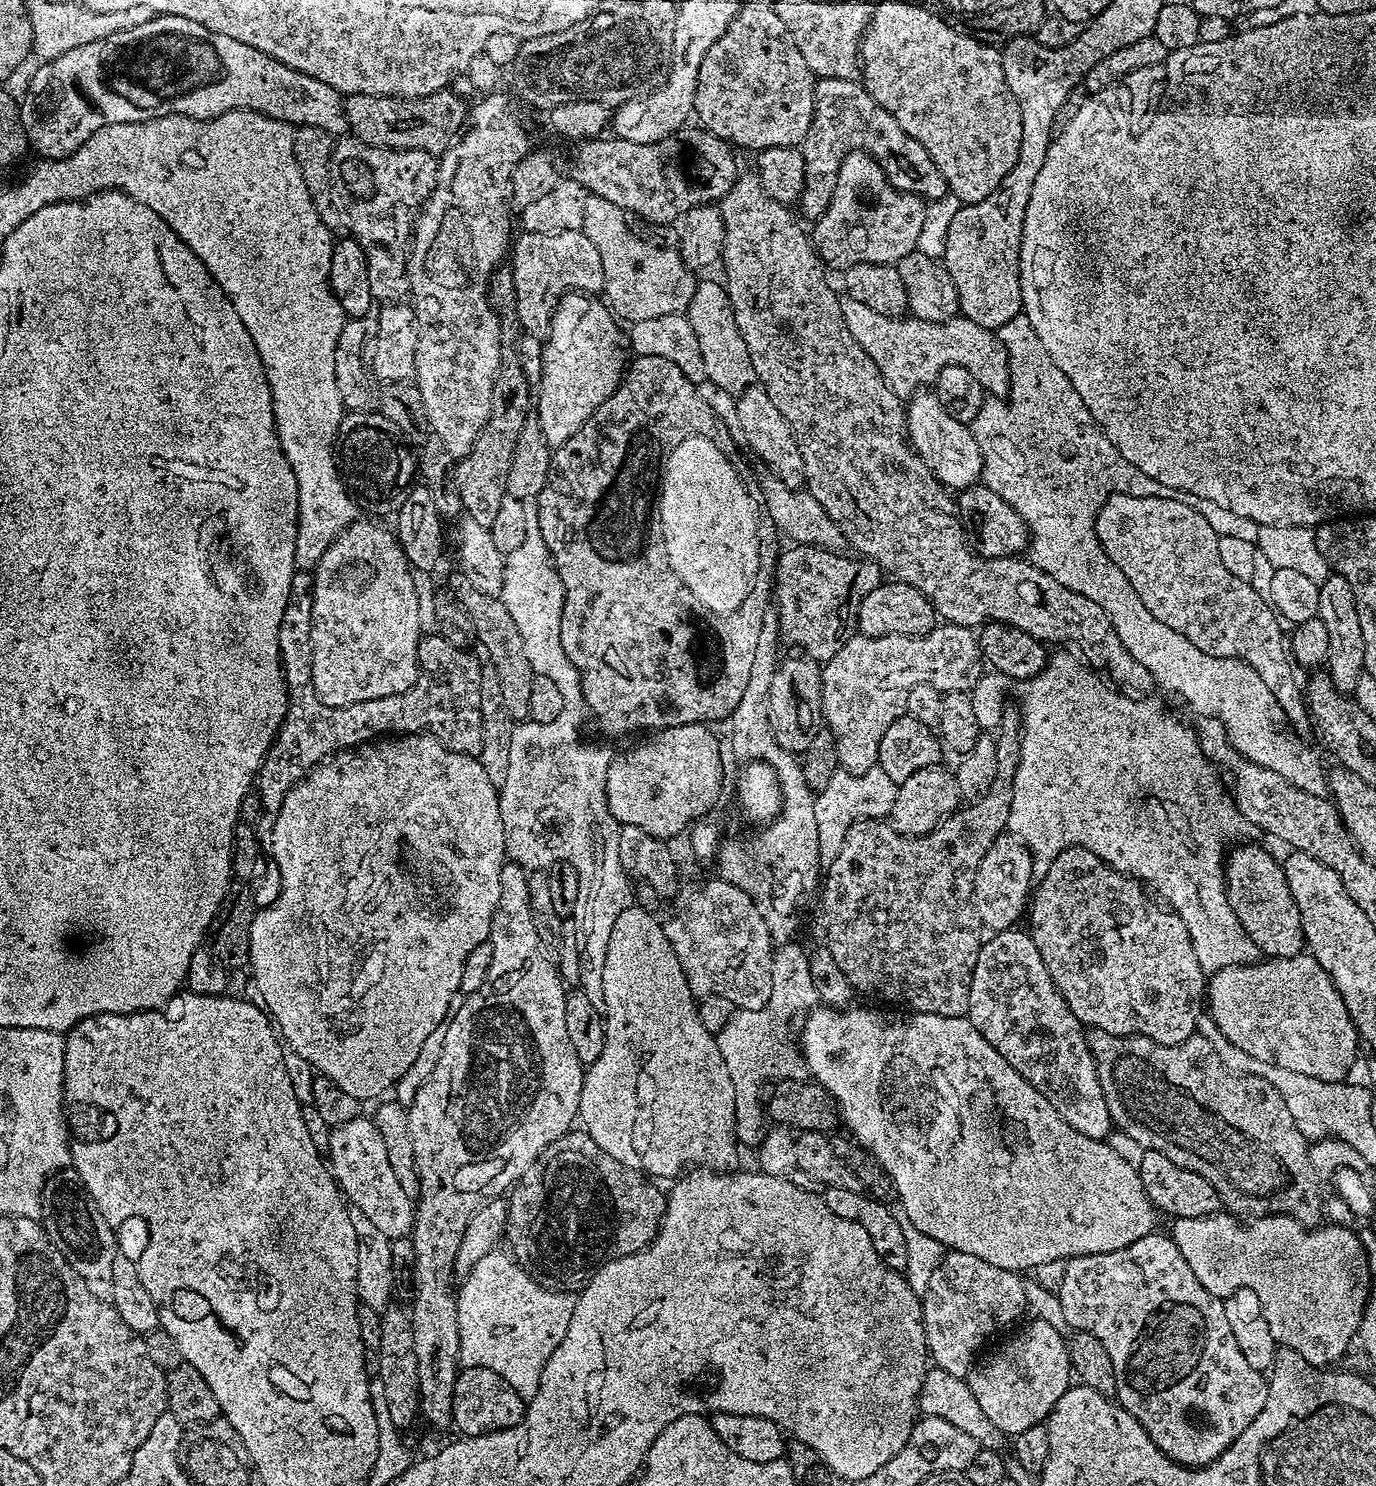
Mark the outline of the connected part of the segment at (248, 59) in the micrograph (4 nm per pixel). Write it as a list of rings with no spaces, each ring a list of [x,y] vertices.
[[[159,14],[148,18],[144,24],[136,24],[133,28],[125,27],[123,31],[103,37],[101,41],[90,42],[89,45],[76,47],[68,53],[52,59],[45,59],[32,76],[28,84],[28,113],[22,116],[22,127],[26,133],[27,143],[38,155],[44,156],[45,161],[66,160],[80,149],[83,144],[89,143],[97,134],[104,131],[110,124],[137,124],[147,120],[167,120],[169,118],[190,117],[195,120],[213,120],[215,116],[225,116],[227,112],[247,110],[260,112],[264,116],[272,116],[275,120],[286,120],[293,126],[305,124],[306,126],[318,126],[326,130],[334,138],[339,138],[349,131],[348,116],[344,112],[344,96],[334,86],[326,86],[326,82],[318,82],[318,78],[310,78],[306,74],[296,72],[290,66],[254,50],[246,42],[238,42],[238,38],[226,38],[226,34],[214,34],[214,30],[206,30],[198,22],[190,22],[190,18],[178,18],[177,16],[161,16]]]

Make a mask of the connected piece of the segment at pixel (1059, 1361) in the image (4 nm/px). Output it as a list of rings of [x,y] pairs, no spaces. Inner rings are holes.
[[[1036,1320],[1033,1324],[1026,1325],[1021,1332],[1014,1333],[1013,1336],[1001,1346],[1001,1348],[994,1349],[989,1356],[981,1355],[976,1363],[972,1365],[970,1371],[968,1371],[966,1381],[970,1390],[974,1394],[974,1398],[978,1402],[978,1406],[981,1407],[982,1414],[986,1414],[986,1418],[988,1418],[990,1422],[994,1422],[997,1433],[1004,1434],[1004,1432],[1008,1432],[1007,1434],[1015,1434],[1037,1427],[1041,1422],[1047,1421],[1048,1413],[1055,1407],[1058,1398],[1060,1398],[1064,1391],[1070,1387],[1070,1371],[1065,1337],[1060,1337],[1060,1332],[1054,1325],[1047,1324],[1044,1320]]]

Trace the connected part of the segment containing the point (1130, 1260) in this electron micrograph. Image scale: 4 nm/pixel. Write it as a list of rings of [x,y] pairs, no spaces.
[[[1149,1234],[1130,1242],[1130,1246],[1122,1246],[1122,1250],[1103,1252],[1102,1254],[1086,1254],[1085,1256],[1073,1256],[1072,1259],[1063,1261],[1060,1272],[1060,1285],[1055,1285],[1054,1291],[1058,1301],[1058,1309],[1064,1315],[1066,1323],[1076,1332],[1085,1332],[1093,1335],[1101,1343],[1102,1348],[1109,1358],[1115,1380],[1114,1396],[1121,1408],[1124,1408],[1144,1428],[1147,1436],[1166,1453],[1172,1461],[1195,1470],[1204,1467],[1205,1464],[1214,1462],[1224,1451],[1258,1418],[1262,1406],[1266,1402],[1268,1393],[1268,1381],[1264,1372],[1254,1370],[1246,1358],[1242,1358],[1242,1352],[1238,1350],[1238,1344],[1234,1342],[1234,1334],[1230,1334],[1230,1326],[1226,1323],[1224,1305],[1215,1296],[1211,1296],[1206,1289],[1194,1278],[1194,1272],[1190,1266],[1186,1266],[1186,1258],[1178,1250],[1171,1235],[1156,1236]]]

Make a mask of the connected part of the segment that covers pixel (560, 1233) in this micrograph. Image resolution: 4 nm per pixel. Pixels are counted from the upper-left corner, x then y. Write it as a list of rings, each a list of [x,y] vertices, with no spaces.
[[[571,1131],[569,1136],[555,1140],[546,1152],[547,1155],[557,1155],[560,1180],[539,1180],[536,1176],[529,1180],[521,1179],[511,1189],[512,1196],[507,1197],[508,1221],[503,1235],[506,1242],[508,1240],[507,1247],[529,1269],[541,1268],[545,1276],[543,1279],[549,1285],[576,1294],[603,1264],[619,1256],[634,1256],[644,1251],[663,1217],[666,1196],[652,1185],[655,1183],[643,1171],[627,1168],[622,1162],[610,1158],[610,1154],[606,1154],[606,1150],[602,1150],[586,1131]]]

